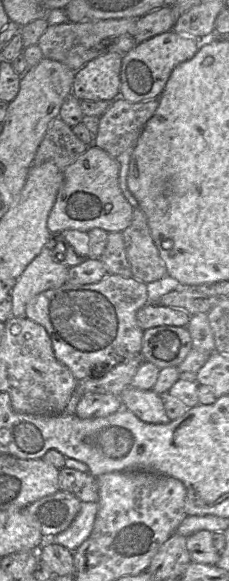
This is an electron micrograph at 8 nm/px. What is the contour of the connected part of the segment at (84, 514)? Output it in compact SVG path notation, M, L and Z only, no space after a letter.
M81 502L79 513L74 518L70 526L55 536L46 537L45 543L62 545L74 553L90 536L97 511L97 503Z

